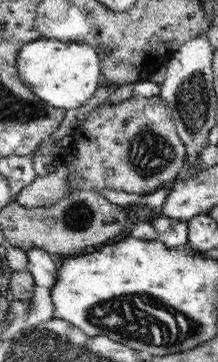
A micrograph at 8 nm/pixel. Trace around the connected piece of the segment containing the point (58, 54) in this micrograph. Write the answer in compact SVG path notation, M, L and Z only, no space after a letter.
M42 37L23 45L16 60L21 82L43 102L53 107L79 109L93 98L100 84L99 54L85 42L64 42Z

